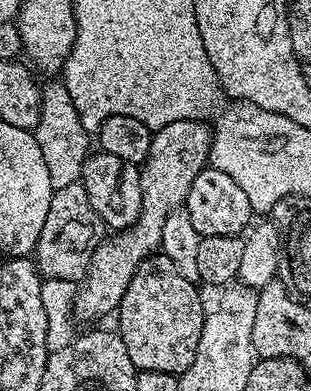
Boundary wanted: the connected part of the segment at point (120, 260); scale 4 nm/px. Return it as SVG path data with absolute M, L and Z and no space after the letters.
M182 120L154 129L149 158L141 166L141 210L132 228L108 235L97 246L87 275L81 281L74 302L74 315L83 320L99 320L118 309L129 282L148 256L160 251L161 229L169 214L184 207L195 173L208 167L213 132L202 120Z

